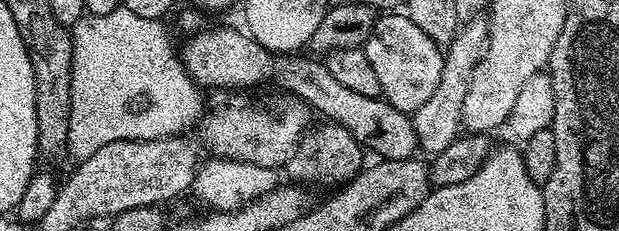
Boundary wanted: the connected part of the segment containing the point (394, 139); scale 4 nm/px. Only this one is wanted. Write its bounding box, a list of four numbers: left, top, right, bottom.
[178,25,418,160]

